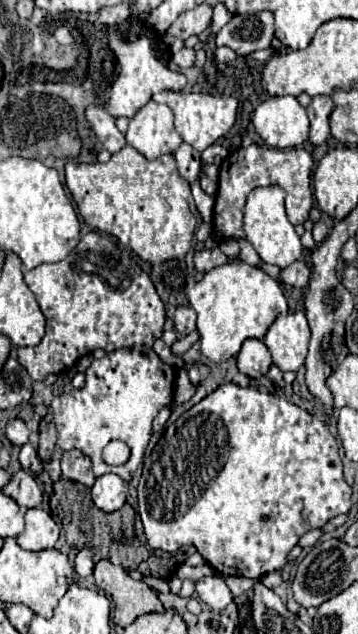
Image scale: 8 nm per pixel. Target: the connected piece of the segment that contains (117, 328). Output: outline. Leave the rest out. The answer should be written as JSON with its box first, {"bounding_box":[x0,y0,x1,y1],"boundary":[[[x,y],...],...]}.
{"bounding_box":[23,231,165,381],"boundary":[[[97,231],[87,233],[63,261],[25,271],[25,283],[33,291],[43,315],[47,317],[45,337],[37,347],[29,349],[31,355],[23,363],[33,381],[43,381],[49,373],[63,373],[65,367],[73,367],[83,355],[91,355],[95,349],[135,349],[149,353],[153,349],[153,341],[163,333],[165,307],[149,275],[137,265],[129,249],[121,249],[115,239]]]}

